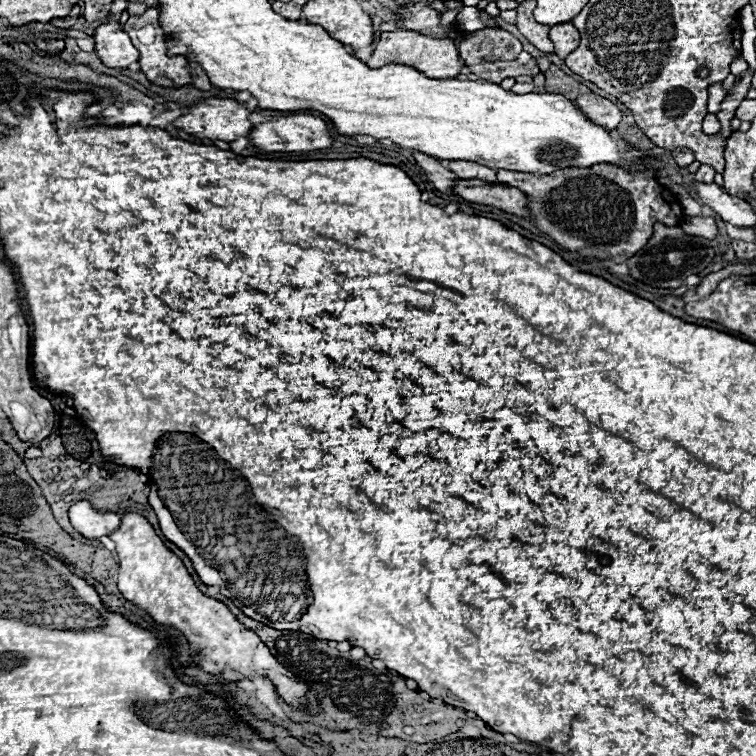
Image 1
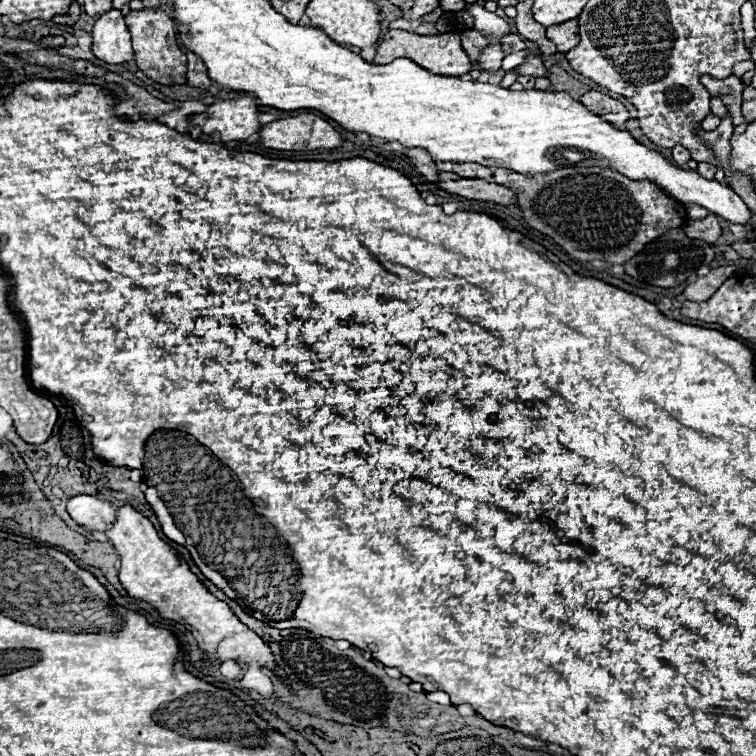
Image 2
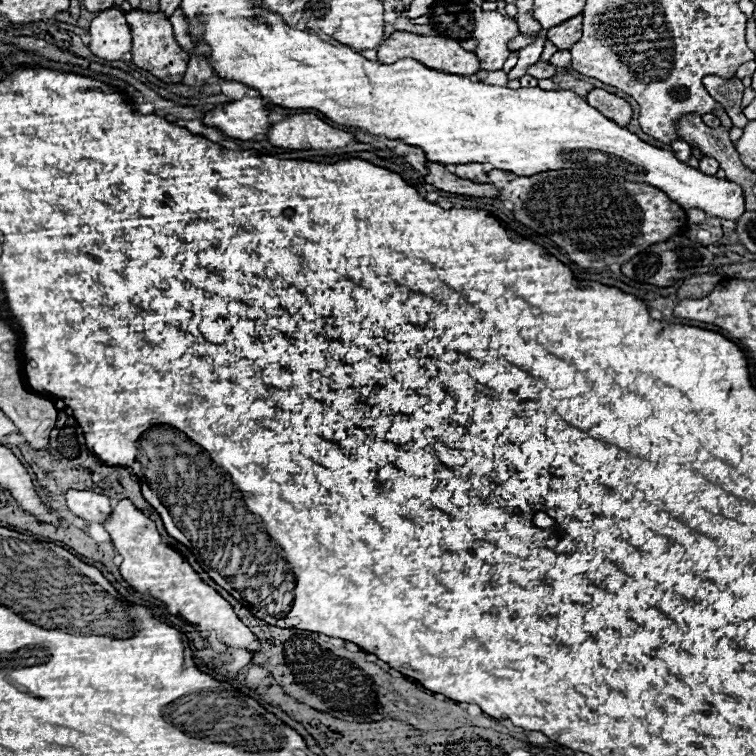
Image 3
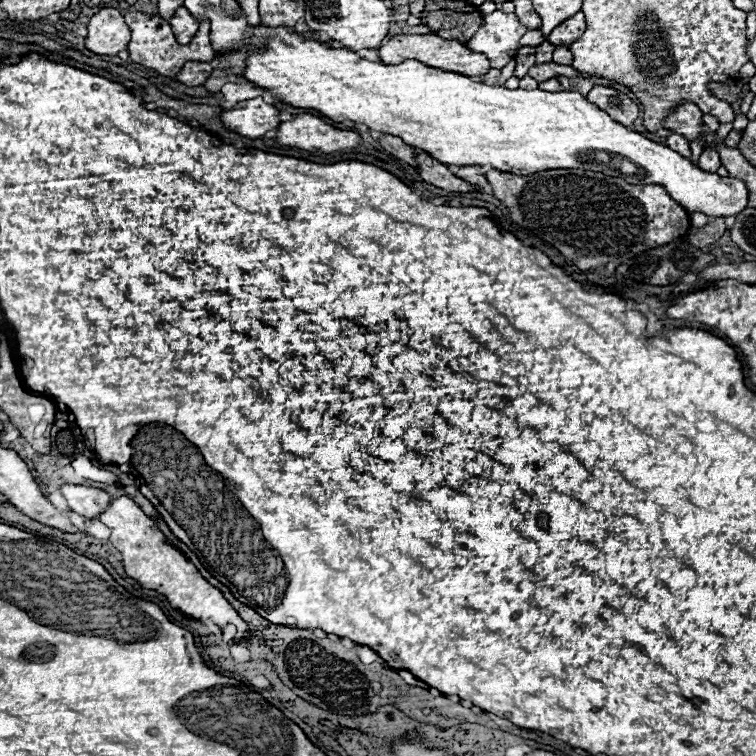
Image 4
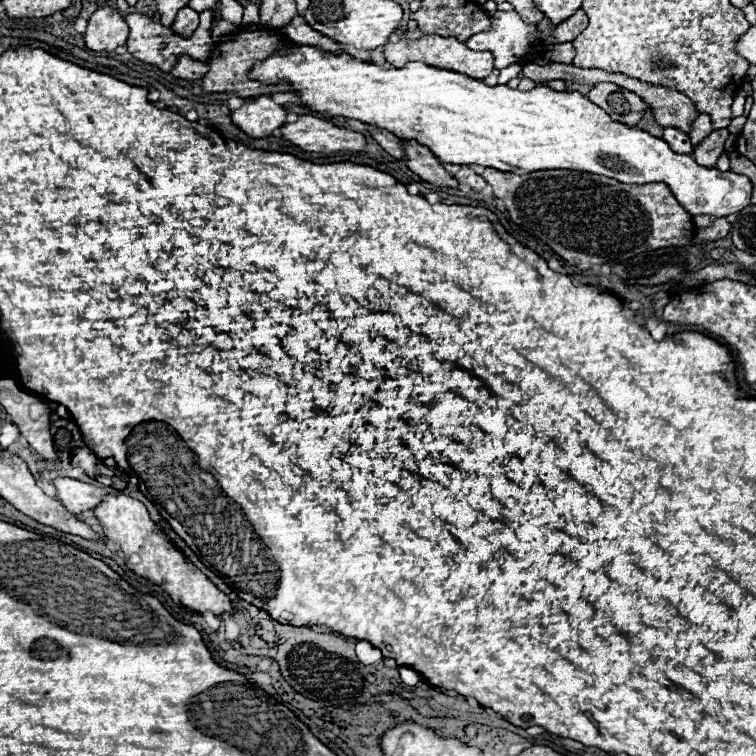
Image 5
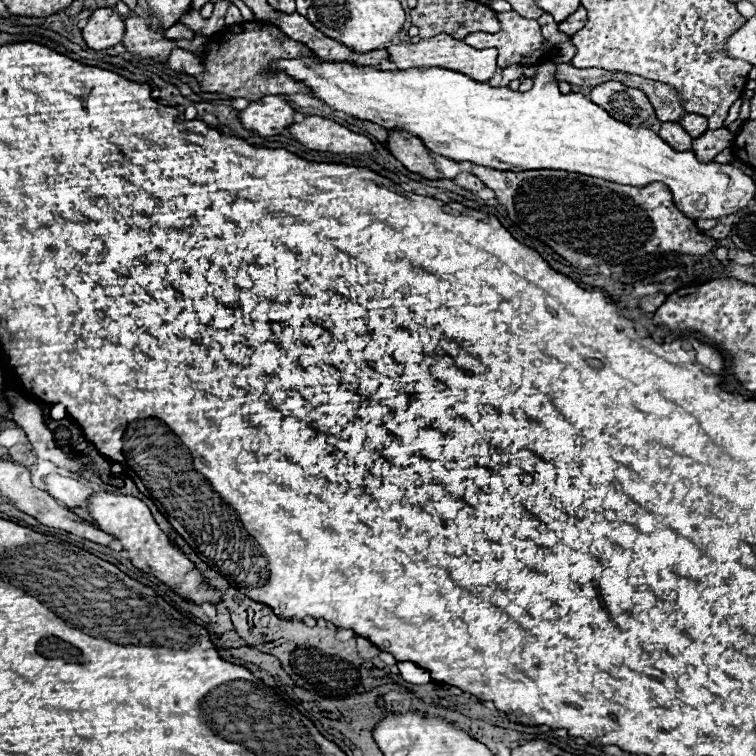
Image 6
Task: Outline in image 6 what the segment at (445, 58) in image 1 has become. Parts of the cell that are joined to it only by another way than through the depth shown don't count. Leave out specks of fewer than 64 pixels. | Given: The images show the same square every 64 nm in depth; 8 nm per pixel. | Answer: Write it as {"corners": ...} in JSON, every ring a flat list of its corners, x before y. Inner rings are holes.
{"corners":[[438,34,434,38,428,40,420,40,418,44,410,44,410,42,398,42,388,46,390,52,390,60,400,68,448,68,454,72,462,72,466,76,472,76,478,82,488,82,494,72,496,72,496,58,498,58,498,50,496,48,484,48,484,50,476,50,468,44,464,44,462,40,456,40,448,34],[470,70,474,70,474,74,468,74]]}

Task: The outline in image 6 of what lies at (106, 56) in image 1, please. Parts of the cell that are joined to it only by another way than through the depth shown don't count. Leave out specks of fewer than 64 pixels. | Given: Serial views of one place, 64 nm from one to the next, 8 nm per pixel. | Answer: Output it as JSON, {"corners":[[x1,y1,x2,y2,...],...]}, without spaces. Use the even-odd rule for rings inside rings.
{"corners":[[98,8,90,14,88,24,82,28,82,38,94,50,112,48,122,42,124,22,112,8]]}

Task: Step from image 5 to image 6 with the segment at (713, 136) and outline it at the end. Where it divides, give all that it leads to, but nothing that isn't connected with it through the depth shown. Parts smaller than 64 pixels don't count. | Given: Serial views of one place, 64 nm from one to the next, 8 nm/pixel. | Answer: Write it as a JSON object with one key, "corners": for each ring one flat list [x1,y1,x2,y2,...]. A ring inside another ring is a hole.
{"corners":[[718,128,718,130,706,130,698,142,692,144,692,150,696,152,698,160,712,160,718,152,722,152,724,148,728,148,734,140,734,134,728,132,726,128]]}

